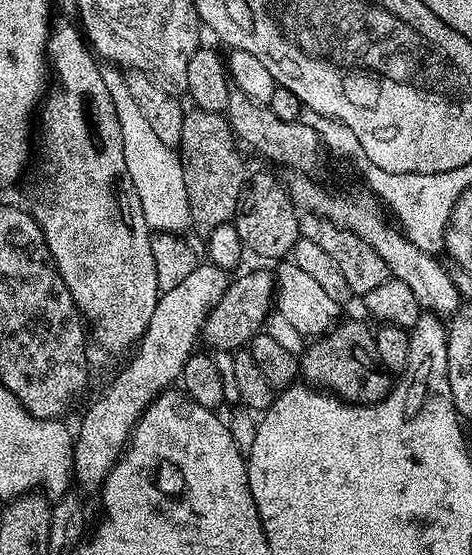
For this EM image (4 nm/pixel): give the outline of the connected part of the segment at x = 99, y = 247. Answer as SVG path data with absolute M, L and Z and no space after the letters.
M70 20L60 21L62 22L55 21L51 25L50 36L46 40L46 57L49 69L52 71L52 85L40 106L42 158L46 161L47 178L42 182L42 190L36 191L34 199L28 203L28 209L33 214L36 224L40 224L40 228L44 232L44 240L52 252L56 268L60 272L75 306L78 307L78 313L88 323L93 341L95 338L110 354L122 354L125 350L133 351L142 341L142 333L148 328L148 320L152 320L152 312L156 312L160 291L156 280L156 260L152 256L152 244L150 243L152 231L144 220L144 208L140 208L140 196L136 196L136 188L132 188L132 176L128 176L128 164L124 164L124 139L120 137L120 120L116 120L116 104L112 104L112 96L108 96L108 87L104 84L99 61L79 27Z

